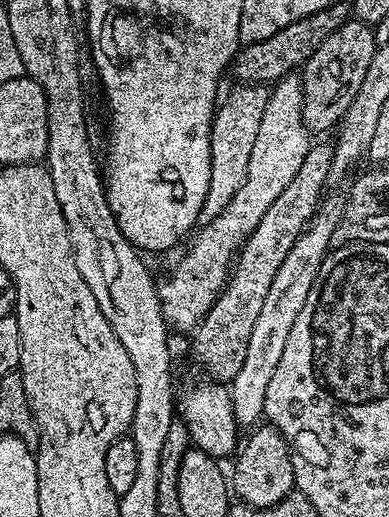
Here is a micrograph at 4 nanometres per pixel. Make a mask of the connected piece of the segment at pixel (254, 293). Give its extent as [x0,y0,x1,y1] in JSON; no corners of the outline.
[192,141,333,384]

